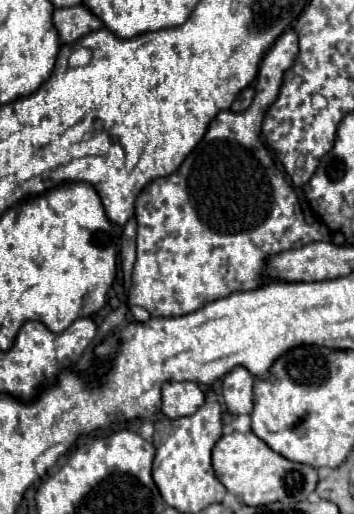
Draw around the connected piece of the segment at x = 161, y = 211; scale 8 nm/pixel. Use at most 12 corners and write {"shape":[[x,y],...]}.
{"shape":[[286,31],[220,111],[136,197],[130,305],[188,315],[332,241],[260,141]]}

